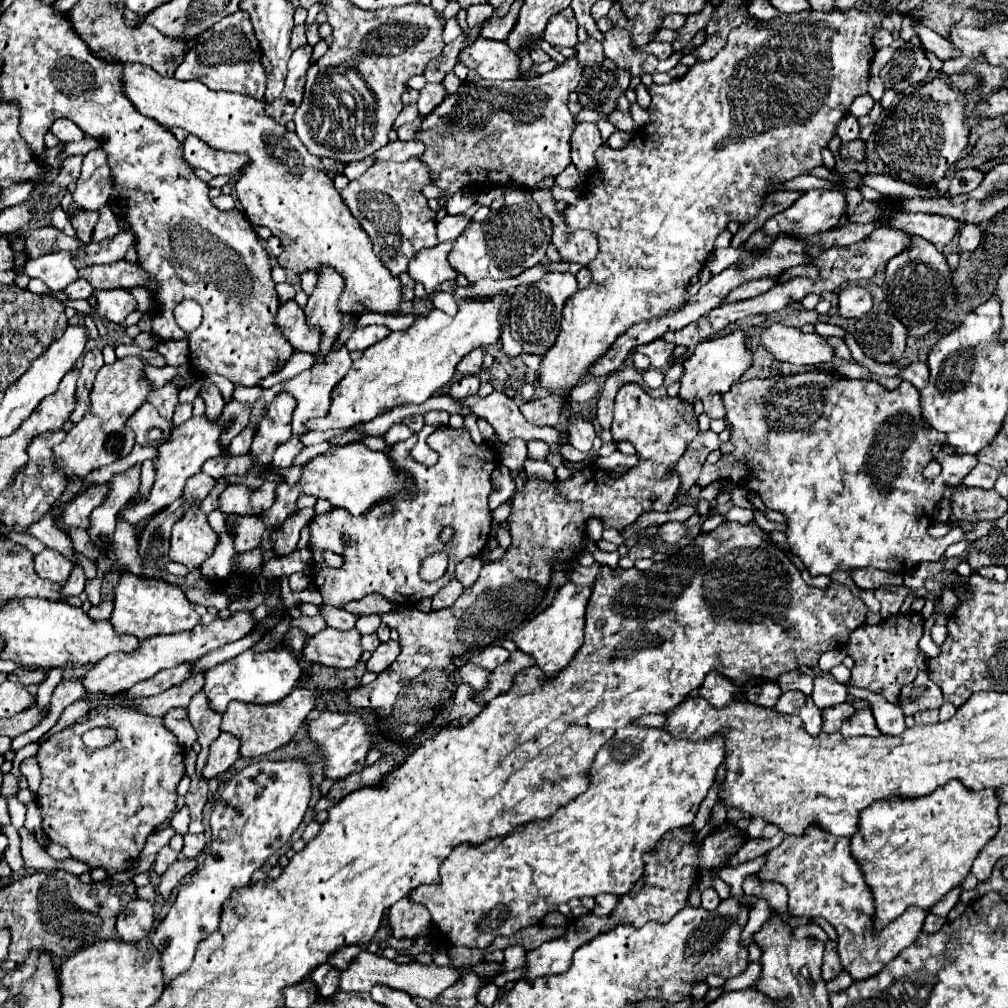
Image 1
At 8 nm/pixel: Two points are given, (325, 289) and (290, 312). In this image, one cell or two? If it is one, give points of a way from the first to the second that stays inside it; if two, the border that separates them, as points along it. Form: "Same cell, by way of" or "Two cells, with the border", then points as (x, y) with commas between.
Two cells, with the border (304, 308), (308, 324), (318, 325), (322, 329), (323, 343), (320, 346), (319, 355)

